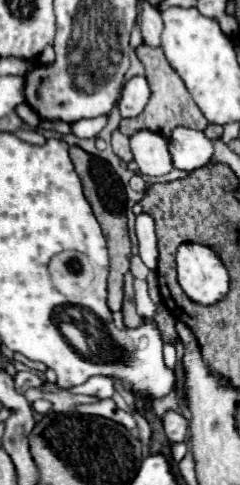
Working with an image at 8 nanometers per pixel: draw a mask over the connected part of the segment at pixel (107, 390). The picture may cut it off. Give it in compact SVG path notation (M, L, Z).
M92 376L86 384L74 386L74 394L90 394L96 398L110 398L114 394L114 380L106 376Z

